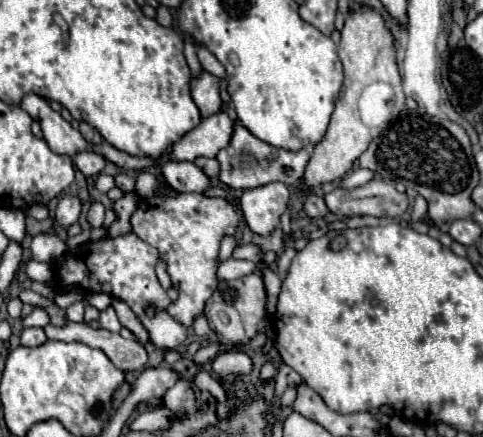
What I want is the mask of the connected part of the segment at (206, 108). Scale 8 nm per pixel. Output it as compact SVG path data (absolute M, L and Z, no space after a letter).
M204 71L202 77L192 79L190 87L192 87L192 99L196 101L202 117L210 117L212 113L220 111L222 99L220 99L220 79L218 77Z

